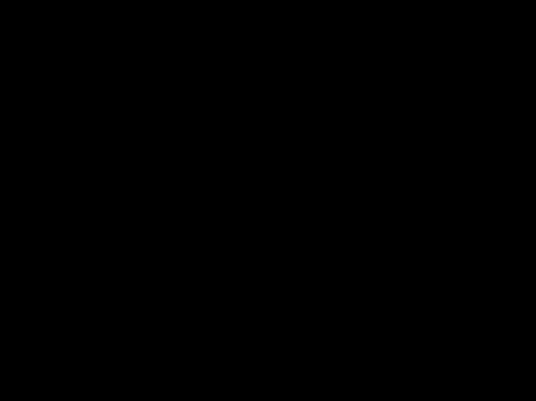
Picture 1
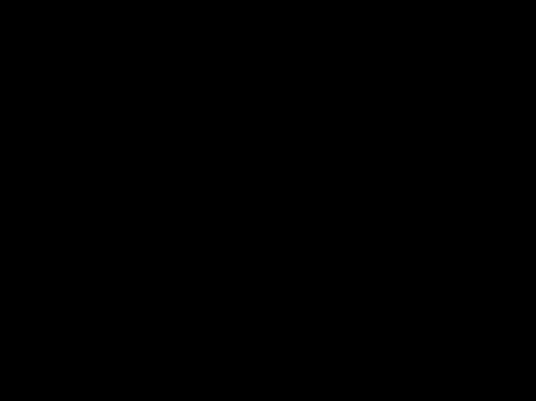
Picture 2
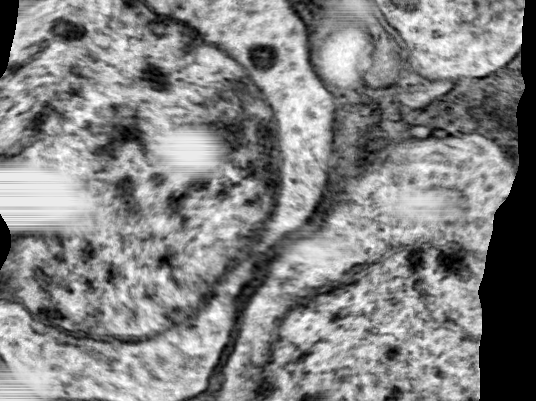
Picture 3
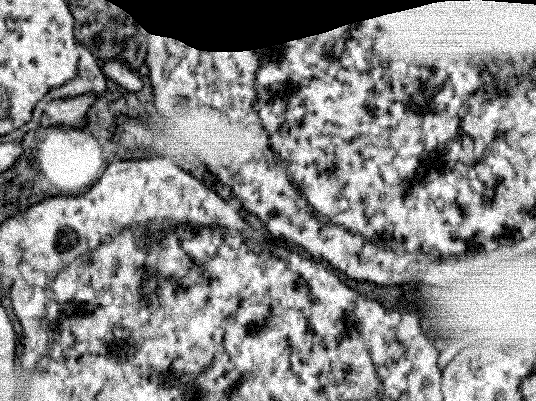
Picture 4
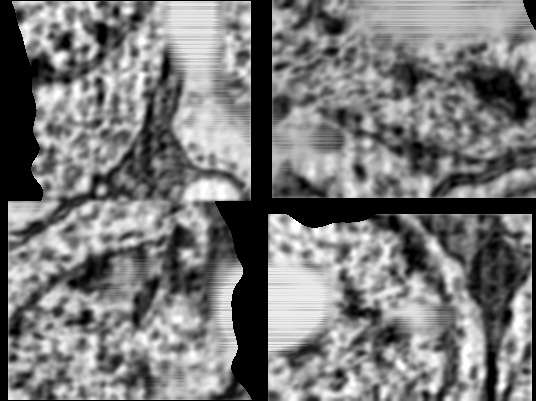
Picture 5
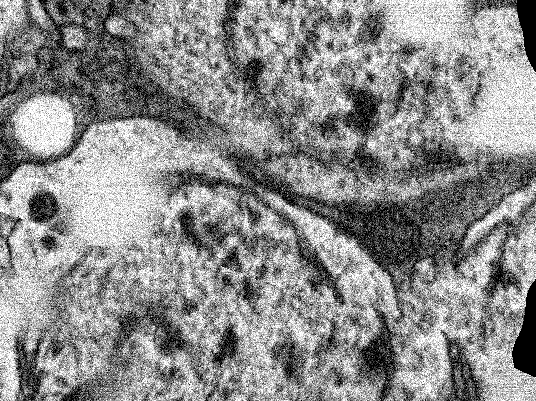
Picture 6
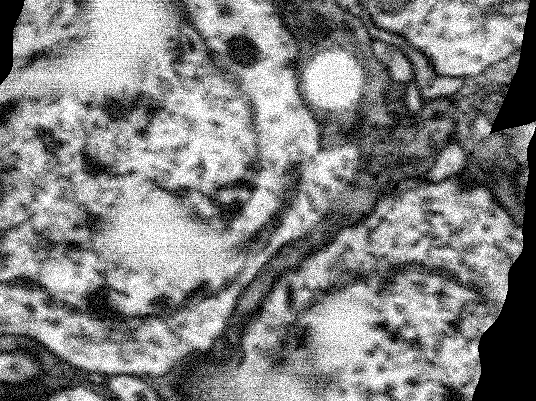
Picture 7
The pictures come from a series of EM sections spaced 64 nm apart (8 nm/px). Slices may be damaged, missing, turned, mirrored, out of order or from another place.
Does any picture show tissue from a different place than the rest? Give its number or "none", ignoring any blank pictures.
none

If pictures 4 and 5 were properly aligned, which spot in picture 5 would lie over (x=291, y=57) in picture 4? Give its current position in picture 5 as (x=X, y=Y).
(x=36, y=49)

